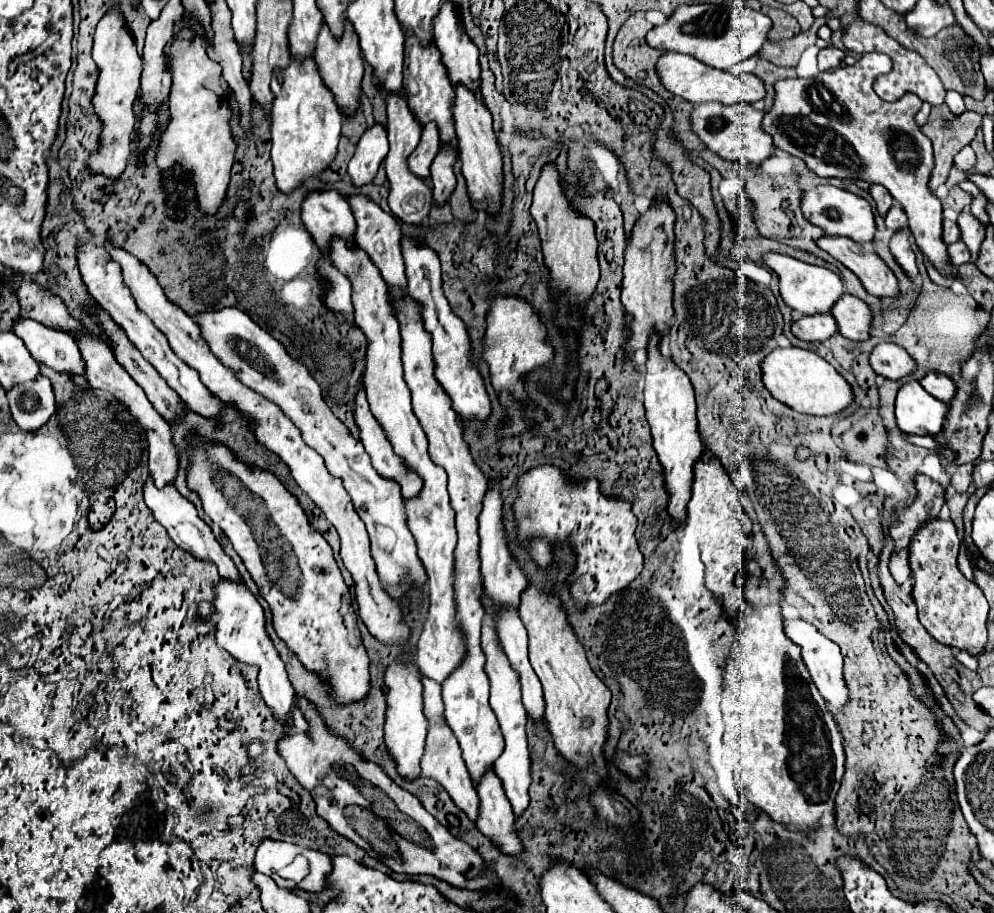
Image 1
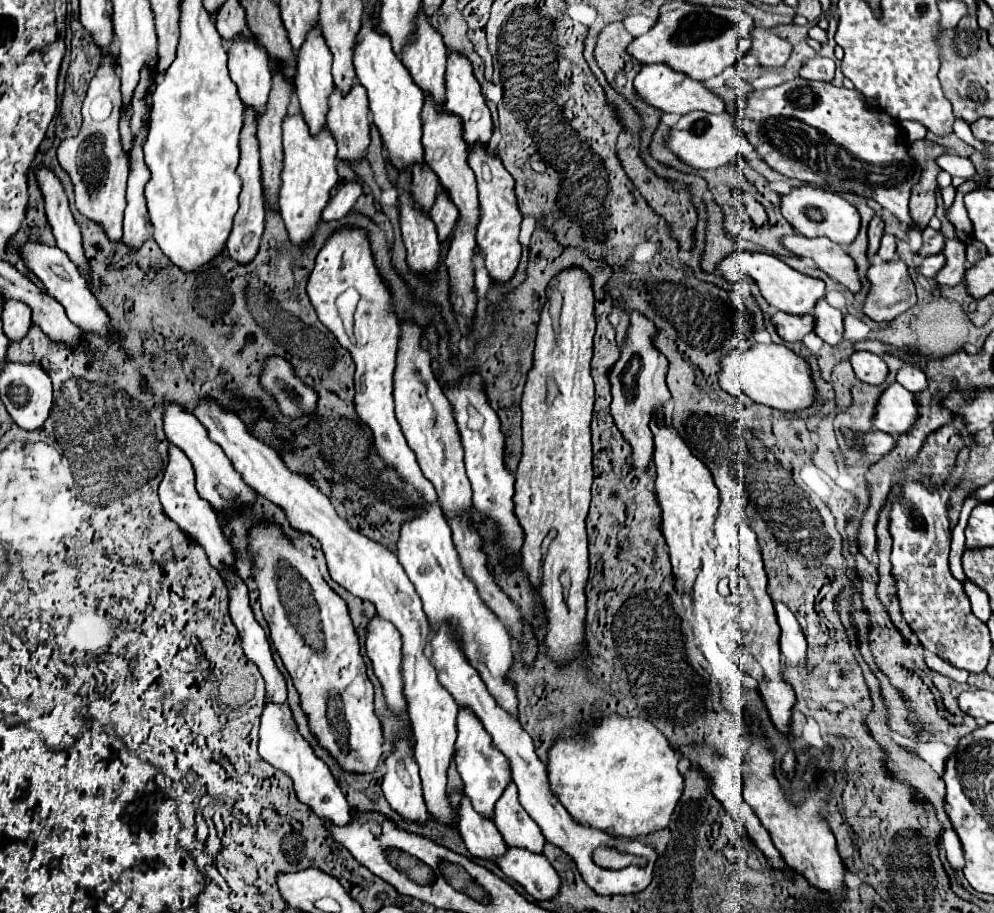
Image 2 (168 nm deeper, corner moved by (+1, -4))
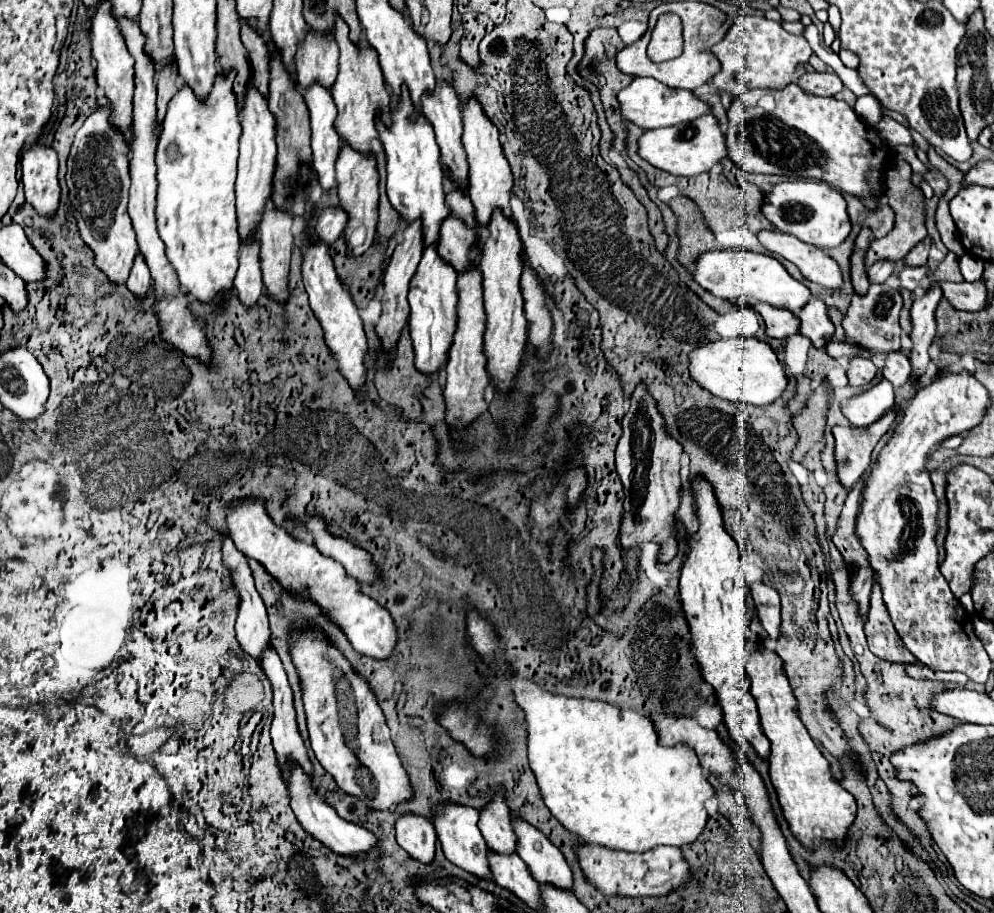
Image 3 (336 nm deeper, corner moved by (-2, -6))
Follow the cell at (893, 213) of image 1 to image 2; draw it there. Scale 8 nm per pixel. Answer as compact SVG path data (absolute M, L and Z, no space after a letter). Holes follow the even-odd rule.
M886 233L882 237L882 243L880 243L880 249L878 249L878 255L884 259L884 261L890 261L894 255L896 255L896 237Z

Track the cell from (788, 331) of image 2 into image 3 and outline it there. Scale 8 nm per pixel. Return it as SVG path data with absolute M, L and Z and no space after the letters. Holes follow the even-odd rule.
M751 303L751 307L763 317L767 337L787 339L799 331L799 319L789 309L777 309L767 303Z

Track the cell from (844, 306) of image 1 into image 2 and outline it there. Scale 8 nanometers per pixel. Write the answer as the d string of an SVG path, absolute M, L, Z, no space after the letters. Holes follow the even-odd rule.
M820 299L814 307L816 317L816 329L814 333L824 339L828 345L838 345L844 339L844 315L826 303L826 299Z

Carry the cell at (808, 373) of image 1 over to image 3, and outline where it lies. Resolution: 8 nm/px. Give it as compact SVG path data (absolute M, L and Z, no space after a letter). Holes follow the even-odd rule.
M733 337L699 345L689 355L691 379L713 395L751 405L769 405L785 391L787 377L775 351L757 337Z

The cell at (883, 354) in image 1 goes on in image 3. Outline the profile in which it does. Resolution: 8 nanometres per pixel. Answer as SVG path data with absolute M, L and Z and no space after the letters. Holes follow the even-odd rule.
M853 357L849 361L849 369L847 369L847 379L849 379L849 385L867 385L873 377L875 377L875 371L877 367L873 365L871 359L863 359L863 357Z

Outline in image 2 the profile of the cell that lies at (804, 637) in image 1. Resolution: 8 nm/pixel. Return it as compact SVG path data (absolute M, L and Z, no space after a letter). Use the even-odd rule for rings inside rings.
M776 603L776 615L778 625L782 629L780 633L780 651L788 659L792 667L808 667L808 655L806 655L806 635L800 629L800 623L796 621L794 613L784 603Z

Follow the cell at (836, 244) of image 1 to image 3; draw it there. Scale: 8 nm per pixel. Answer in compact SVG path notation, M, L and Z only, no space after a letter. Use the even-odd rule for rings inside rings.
M759 231L757 239L767 251L777 253L783 259L795 263L805 279L823 287L841 287L839 265L819 247L803 243L801 239L781 231Z

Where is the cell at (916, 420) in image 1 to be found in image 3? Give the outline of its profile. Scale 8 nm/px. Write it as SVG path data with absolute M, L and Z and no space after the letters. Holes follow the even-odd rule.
M879 381L861 395L841 401L841 411L853 427L867 427L875 423L895 405L895 393L891 383Z

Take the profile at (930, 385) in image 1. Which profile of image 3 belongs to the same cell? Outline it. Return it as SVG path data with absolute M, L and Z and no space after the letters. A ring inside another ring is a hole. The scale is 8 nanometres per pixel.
M897 351L897 353L887 355L887 361L885 361L885 367L881 369L881 375L895 389L899 389L909 379L909 373L911 373L911 365L909 365L909 359L903 353Z

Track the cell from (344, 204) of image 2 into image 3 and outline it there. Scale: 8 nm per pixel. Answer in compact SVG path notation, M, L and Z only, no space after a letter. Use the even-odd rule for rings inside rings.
M331 207L325 209L321 213L321 217L317 219L317 225L315 225L315 239L319 239L321 243L335 243L343 229L345 229L345 223L347 223L347 213L345 211L333 211Z

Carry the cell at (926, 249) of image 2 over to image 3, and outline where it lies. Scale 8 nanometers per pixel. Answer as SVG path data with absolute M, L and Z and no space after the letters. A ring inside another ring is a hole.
M925 237L923 241L919 241L919 243L909 251L909 255L903 259L905 265L907 265L907 267L923 267L923 265L927 265L929 249L931 249L931 239Z

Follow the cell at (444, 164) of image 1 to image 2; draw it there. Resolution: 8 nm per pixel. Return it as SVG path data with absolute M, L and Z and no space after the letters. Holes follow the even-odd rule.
M444 189L438 191L436 201L434 201L432 209L430 209L430 215L432 215L434 223L436 223L438 239L446 241L450 231L452 231L452 227L458 221L458 209L456 209L456 205L452 205L452 201L450 201L448 193L444 193Z

